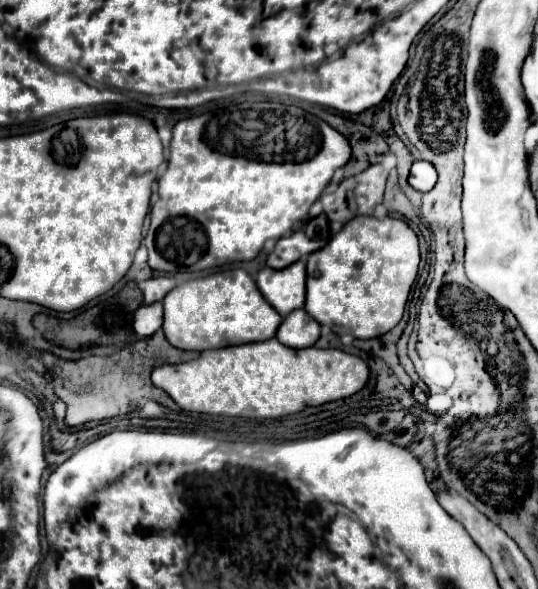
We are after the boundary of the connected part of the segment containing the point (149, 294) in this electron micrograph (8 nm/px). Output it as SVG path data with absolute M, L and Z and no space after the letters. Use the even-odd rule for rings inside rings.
M156 277L156 279L148 279L144 283L144 303L156 303L162 301L172 289L176 287L176 281L172 277Z

